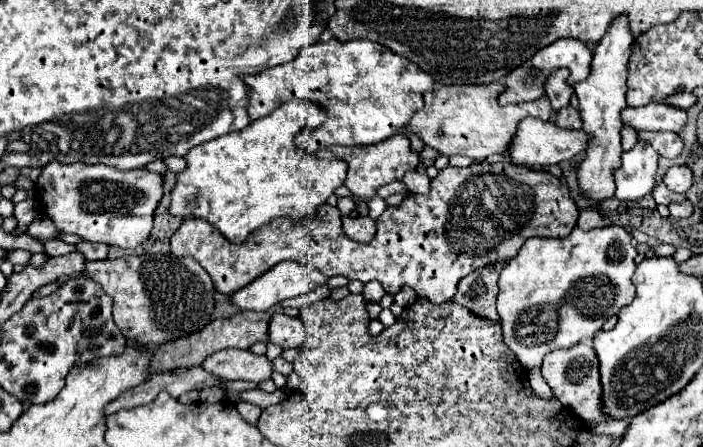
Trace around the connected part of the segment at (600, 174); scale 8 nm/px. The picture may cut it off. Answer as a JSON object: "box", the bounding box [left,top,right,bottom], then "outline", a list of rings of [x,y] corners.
{"box":[575,17,631,203],"outline":[[[619,17],[611,23],[607,35],[597,43],[593,63],[591,63],[591,75],[575,85],[575,93],[579,97],[579,111],[583,117],[583,131],[589,135],[585,159],[579,165],[577,171],[577,183],[583,193],[583,197],[601,203],[605,199],[611,199],[615,195],[615,179],[613,171],[619,169],[621,159],[621,111],[627,105],[625,103],[625,79],[627,79],[627,63],[631,57],[631,31],[625,17]]]}

